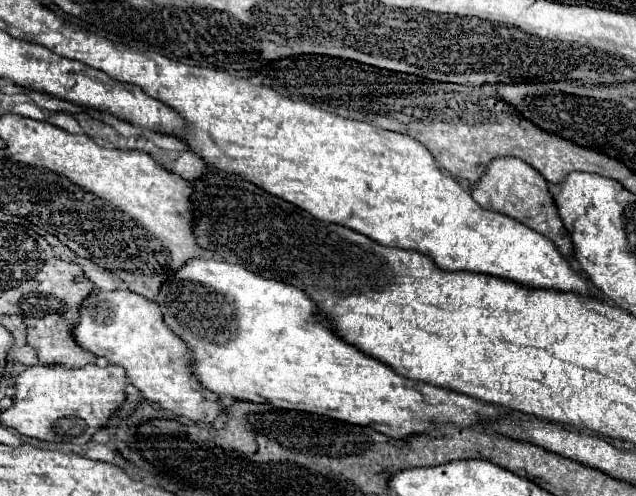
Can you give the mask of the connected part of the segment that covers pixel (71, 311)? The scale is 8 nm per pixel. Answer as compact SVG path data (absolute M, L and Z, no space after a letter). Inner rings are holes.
M82 273L74 279L74 285L66 285L66 289L48 289L48 293L42 293L46 297L46 313L44 317L26 317L24 323L28 325L28 341L38 351L42 365L64 365L64 367L84 367L88 363L96 363L96 355L82 349L72 335L72 329L78 323L80 317L80 305L84 299L94 291L92 281L82 281Z

